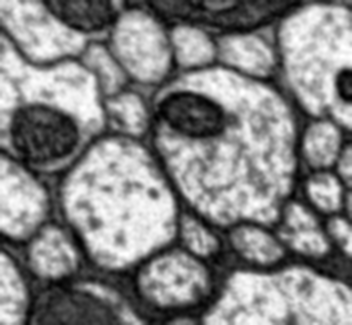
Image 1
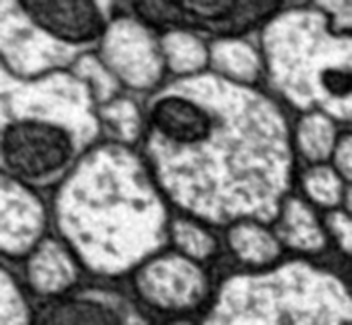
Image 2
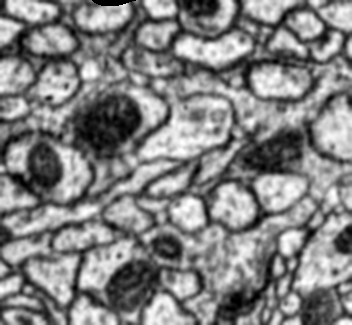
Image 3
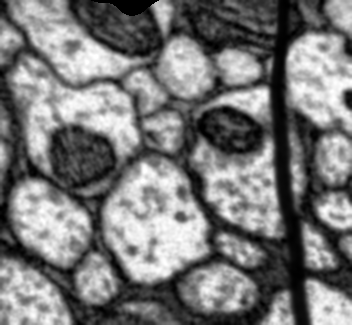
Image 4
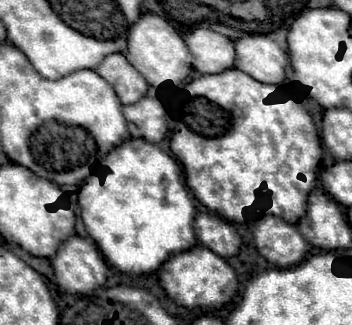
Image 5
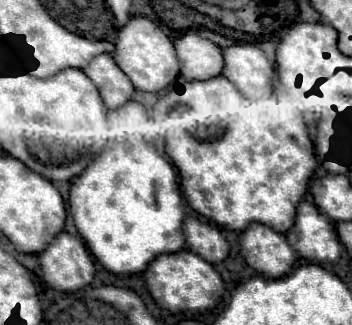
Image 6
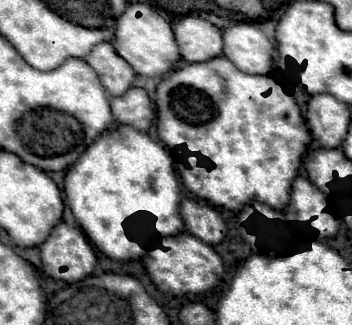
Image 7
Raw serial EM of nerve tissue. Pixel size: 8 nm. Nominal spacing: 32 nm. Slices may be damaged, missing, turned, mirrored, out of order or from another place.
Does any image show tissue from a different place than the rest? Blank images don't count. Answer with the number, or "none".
3

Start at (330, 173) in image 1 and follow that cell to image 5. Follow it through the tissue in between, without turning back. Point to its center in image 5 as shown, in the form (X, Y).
(342, 180)

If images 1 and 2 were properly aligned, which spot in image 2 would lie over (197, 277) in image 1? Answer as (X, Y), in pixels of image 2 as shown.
(194, 282)

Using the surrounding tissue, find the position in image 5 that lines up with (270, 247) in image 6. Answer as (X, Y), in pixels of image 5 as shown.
(281, 237)

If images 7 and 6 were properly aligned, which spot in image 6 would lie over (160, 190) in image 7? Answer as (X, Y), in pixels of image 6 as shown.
(164, 205)

